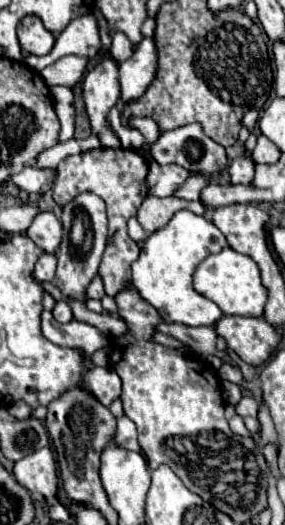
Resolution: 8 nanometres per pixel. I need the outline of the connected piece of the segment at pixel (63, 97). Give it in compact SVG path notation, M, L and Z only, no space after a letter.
M52 86L50 88L56 98L56 114L60 120L60 134L58 142L66 142L74 134L74 106L72 106L72 90L66 86Z

